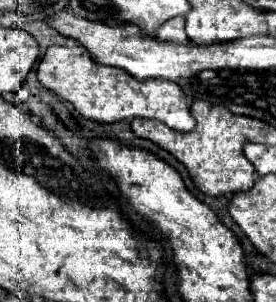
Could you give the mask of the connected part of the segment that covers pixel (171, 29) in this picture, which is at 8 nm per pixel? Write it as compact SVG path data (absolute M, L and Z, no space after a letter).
M176 16L176 18L170 18L168 22L164 22L158 28L156 36L164 42L182 42L182 44L190 42L186 32L184 32L184 16Z

